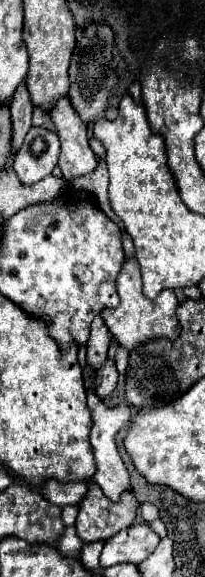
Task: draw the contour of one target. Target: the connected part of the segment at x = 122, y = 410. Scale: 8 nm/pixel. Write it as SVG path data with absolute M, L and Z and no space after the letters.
M93 389L87 391L87 399L89 399L89 409L93 415L93 429L91 429L91 447L95 453L95 463L97 463L97 475L93 477L93 481L101 487L101 491L111 499L111 501L119 501L119 497L125 491L131 491L131 481L129 481L129 471L119 455L119 449L115 445L115 435L117 431L129 423L131 419L132 406L127 402L109 408L97 395Z

